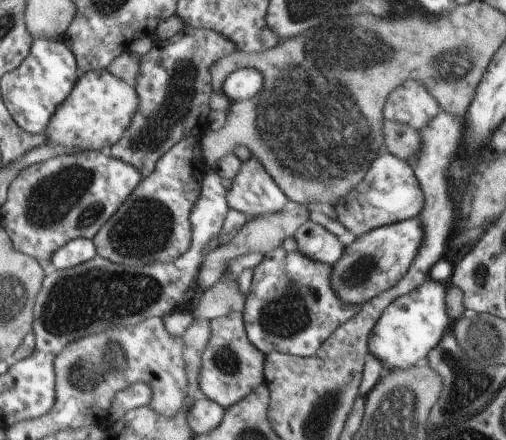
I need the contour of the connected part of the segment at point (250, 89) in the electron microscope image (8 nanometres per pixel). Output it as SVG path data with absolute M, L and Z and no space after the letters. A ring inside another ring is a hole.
M249 67L233 71L221 85L221 92L230 102L249 100L259 93L263 77L257 69Z

